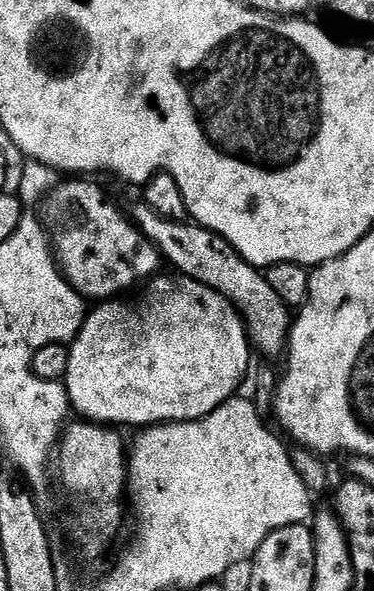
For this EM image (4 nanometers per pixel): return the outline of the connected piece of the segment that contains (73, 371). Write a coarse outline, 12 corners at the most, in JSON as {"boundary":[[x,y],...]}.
{"boundary":[[157,275],[95,305],[63,378],[105,426],[202,420],[237,395],[248,329]]}

